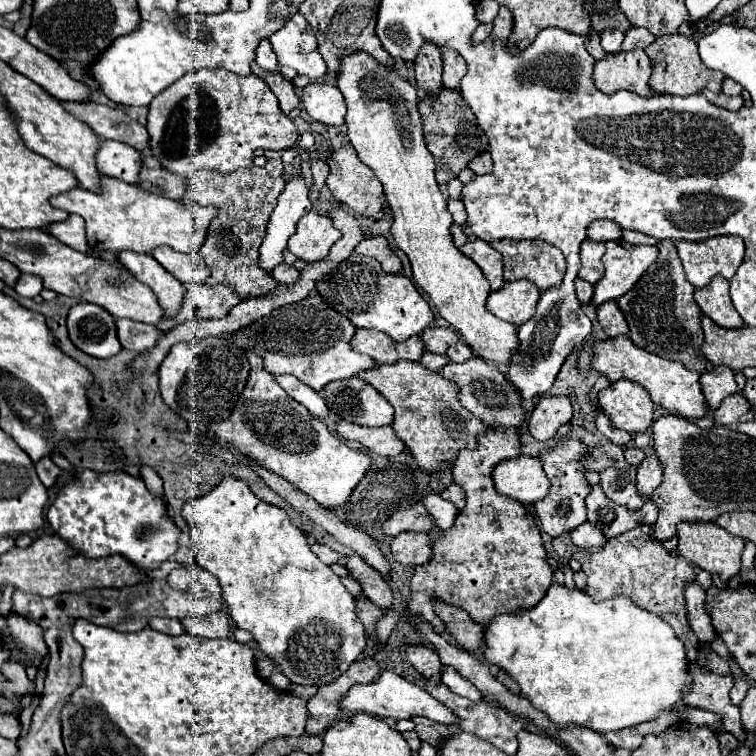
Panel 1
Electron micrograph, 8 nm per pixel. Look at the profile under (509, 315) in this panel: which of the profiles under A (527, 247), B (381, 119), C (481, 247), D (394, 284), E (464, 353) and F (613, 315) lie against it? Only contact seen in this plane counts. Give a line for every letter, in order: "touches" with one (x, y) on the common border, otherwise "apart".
A: touches (525, 280)
B: touches (495, 314)
C: touches (498, 288)
D: apart
E: apart
F: apart

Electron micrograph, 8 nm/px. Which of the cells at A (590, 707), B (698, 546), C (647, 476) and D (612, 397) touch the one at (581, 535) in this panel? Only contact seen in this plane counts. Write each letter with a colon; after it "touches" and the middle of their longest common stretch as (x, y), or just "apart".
A: apart
B: apart
C: apart
D: apart

